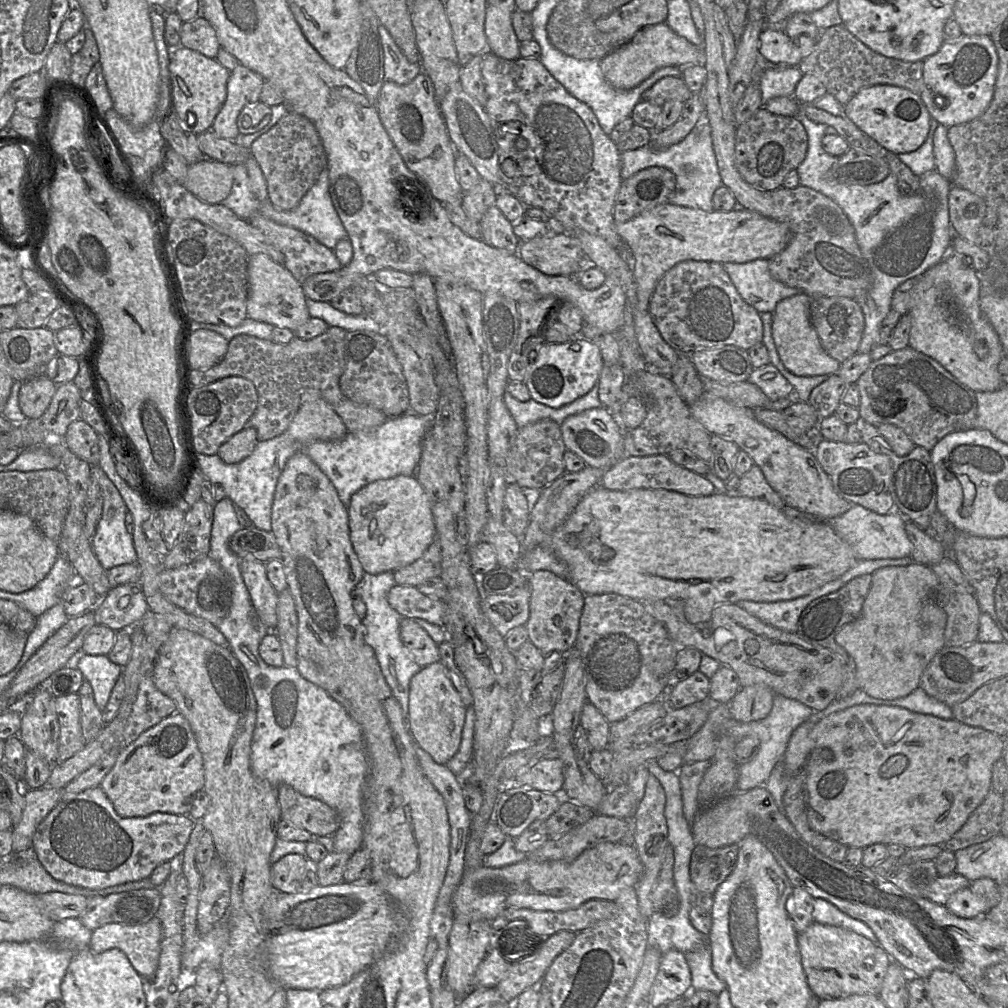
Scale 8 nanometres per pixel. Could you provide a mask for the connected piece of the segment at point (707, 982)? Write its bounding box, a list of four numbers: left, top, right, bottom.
[685,944,727,995]

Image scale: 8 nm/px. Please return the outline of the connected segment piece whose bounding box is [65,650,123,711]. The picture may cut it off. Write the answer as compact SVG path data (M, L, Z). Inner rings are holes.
M81 650L69 659L65 667L76 668L82 673L93 689L97 707L103 711L123 667L111 662L107 655L88 655Z

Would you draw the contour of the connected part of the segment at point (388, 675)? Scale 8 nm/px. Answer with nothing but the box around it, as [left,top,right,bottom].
[356,571,420,721]

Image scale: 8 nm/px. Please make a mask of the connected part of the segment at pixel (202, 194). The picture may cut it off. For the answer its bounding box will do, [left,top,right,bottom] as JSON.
[183,158,233,204]

